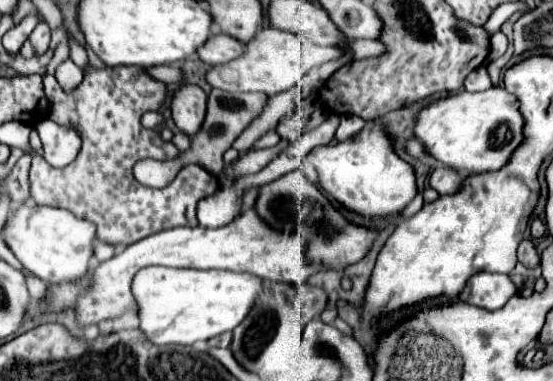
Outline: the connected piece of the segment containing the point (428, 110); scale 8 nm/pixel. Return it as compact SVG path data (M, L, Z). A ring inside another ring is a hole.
M498 85L482 93L452 93L446 99L430 103L418 113L414 133L440 163L470 175L488 173L500 171L500 167L508 163L512 151L522 145L524 117L520 117L520 101L516 95Z

